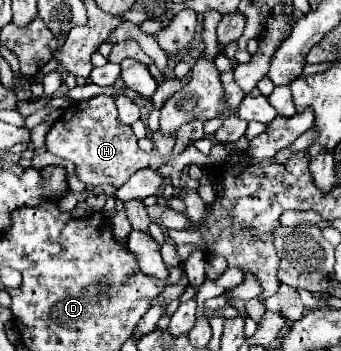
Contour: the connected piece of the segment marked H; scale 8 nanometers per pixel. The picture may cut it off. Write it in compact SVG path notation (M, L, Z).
M98 95L76 103L78 105L72 105L62 113L46 135L46 149L52 155L72 161L76 165L76 177L82 183L120 187L134 171L148 167L150 155L138 149L138 139L132 127L118 121L114 97Z

